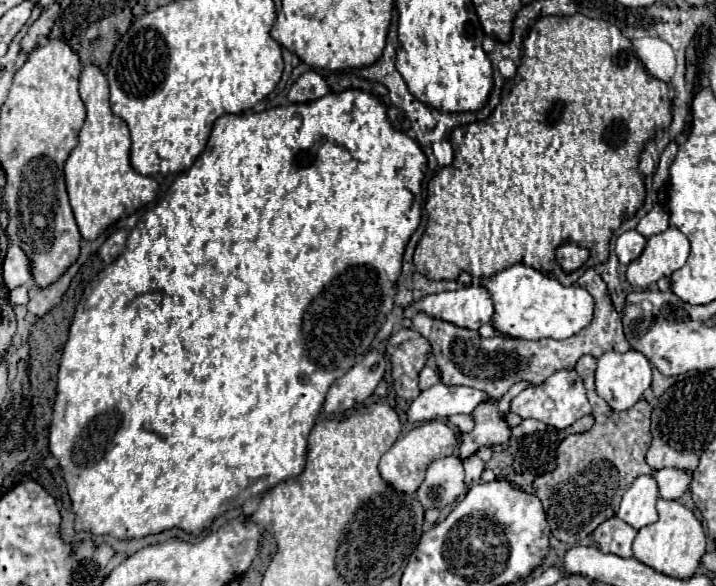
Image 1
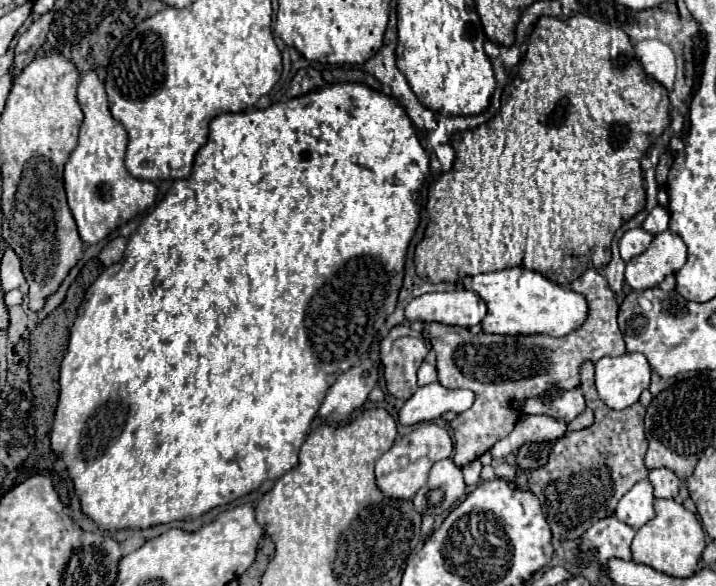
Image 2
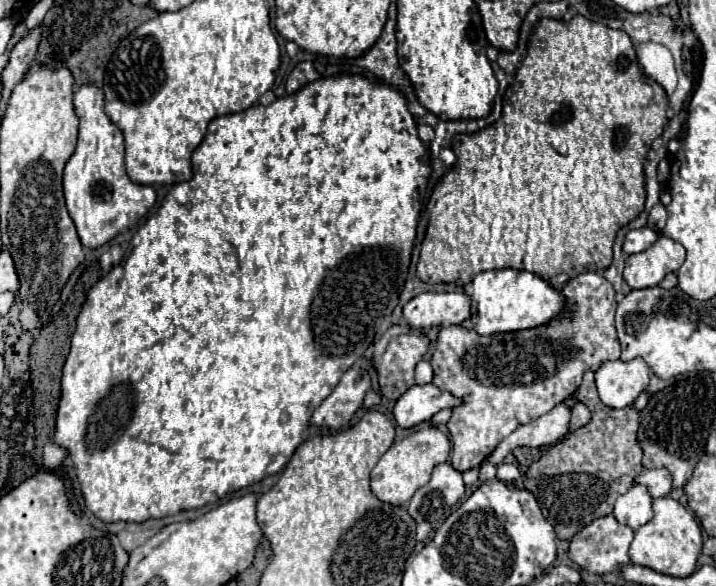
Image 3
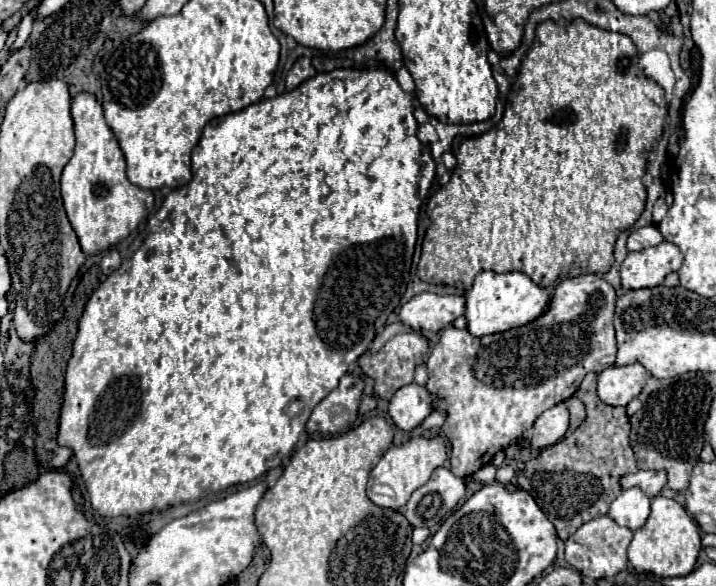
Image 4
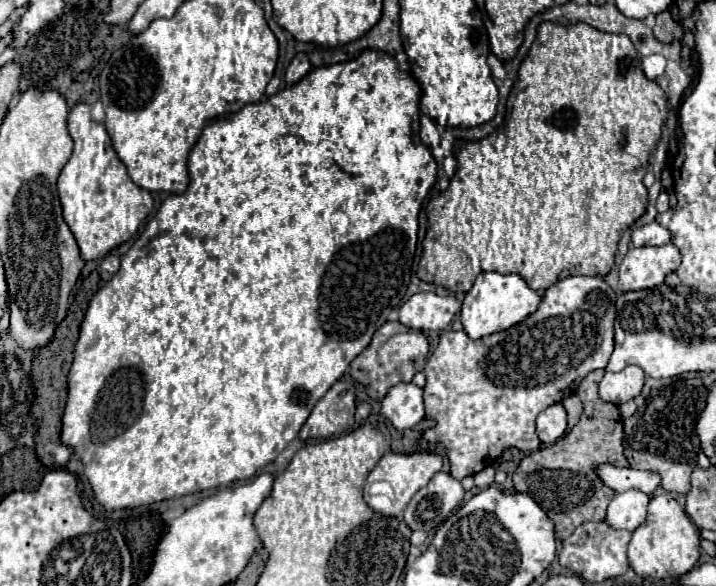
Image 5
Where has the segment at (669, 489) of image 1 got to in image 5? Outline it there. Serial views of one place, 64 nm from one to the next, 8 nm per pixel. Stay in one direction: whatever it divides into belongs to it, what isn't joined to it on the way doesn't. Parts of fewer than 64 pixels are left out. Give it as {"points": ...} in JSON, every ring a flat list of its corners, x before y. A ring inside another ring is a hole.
{"points":[[598,464,596,474,602,480,602,484,612,488,614,492,626,492,630,488,636,488,636,490,650,494,652,490,656,490,660,486,660,476,656,476,654,472,618,468,612,464]]}

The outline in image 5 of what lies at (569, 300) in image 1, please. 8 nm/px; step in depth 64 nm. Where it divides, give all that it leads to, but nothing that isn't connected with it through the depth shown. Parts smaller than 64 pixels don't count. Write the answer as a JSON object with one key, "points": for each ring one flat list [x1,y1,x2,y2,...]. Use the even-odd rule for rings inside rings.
{"points":[[480,272,474,280,472,290,462,300,460,322,464,332,472,340,480,340,488,334,508,330,510,326,524,320,540,304,540,294,534,292,518,274,498,274,498,272]]}

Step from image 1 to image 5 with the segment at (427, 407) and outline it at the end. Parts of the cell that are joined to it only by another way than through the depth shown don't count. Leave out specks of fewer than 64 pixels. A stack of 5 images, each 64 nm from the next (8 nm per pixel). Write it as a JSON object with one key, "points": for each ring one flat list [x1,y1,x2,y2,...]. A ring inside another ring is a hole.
{"points":[[396,384,380,402,380,414,396,430,408,430,424,418,422,390,416,384]]}

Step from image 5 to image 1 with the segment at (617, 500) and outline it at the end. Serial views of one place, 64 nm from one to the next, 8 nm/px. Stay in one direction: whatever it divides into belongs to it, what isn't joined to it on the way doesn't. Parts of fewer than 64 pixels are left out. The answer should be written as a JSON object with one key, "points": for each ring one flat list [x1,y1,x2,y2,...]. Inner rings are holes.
{"points":[[638,476,624,494,616,516,626,524,630,524,632,528,640,530,642,526,648,526,658,520,656,500,658,488,652,476]]}

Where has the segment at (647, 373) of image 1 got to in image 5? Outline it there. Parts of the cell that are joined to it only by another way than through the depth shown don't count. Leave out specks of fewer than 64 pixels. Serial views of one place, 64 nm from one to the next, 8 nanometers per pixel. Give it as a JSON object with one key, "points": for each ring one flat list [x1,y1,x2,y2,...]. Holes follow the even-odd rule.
{"points":[[626,366,620,372,606,372,600,382,600,398,620,406,642,392,644,380,646,374,640,366]]}

